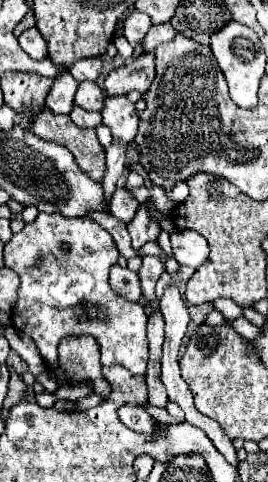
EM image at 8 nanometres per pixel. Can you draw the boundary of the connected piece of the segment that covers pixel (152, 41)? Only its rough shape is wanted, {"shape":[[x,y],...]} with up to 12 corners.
{"shape":[[172,24],[152,26],[142,40],[142,52],[152,52],[160,42],[178,32]]}

